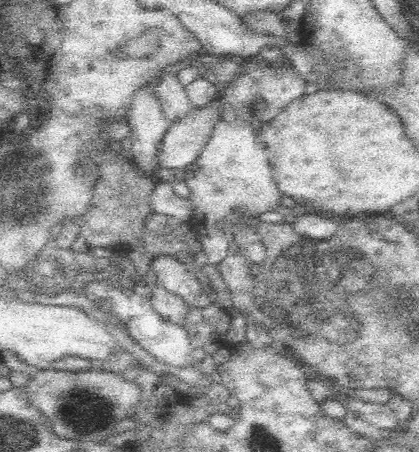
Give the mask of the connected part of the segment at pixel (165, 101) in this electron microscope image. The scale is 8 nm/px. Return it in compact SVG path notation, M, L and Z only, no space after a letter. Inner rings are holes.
M164 74L158 82L158 86L154 88L154 96L160 100L166 122L174 124L174 122L182 120L192 110L184 88L186 88L184 78L174 76L174 74Z

